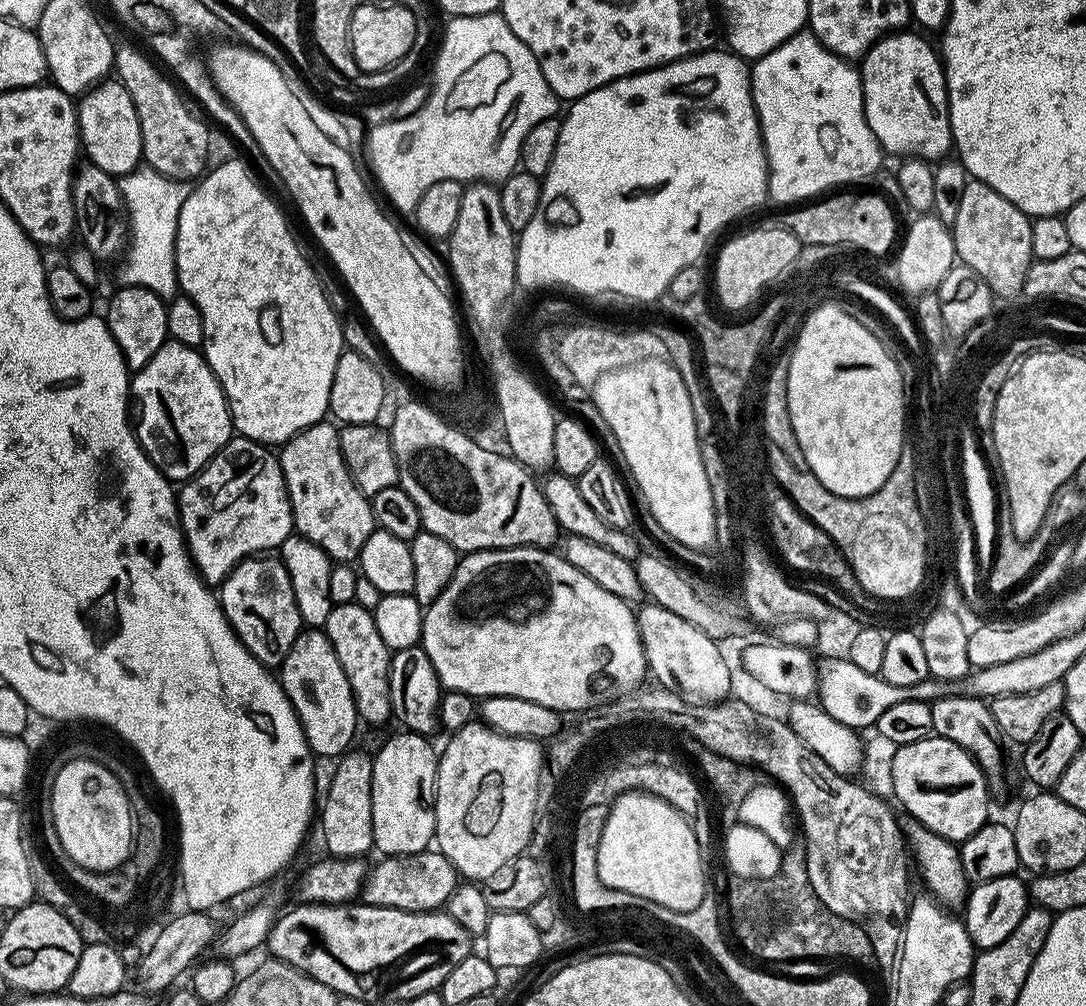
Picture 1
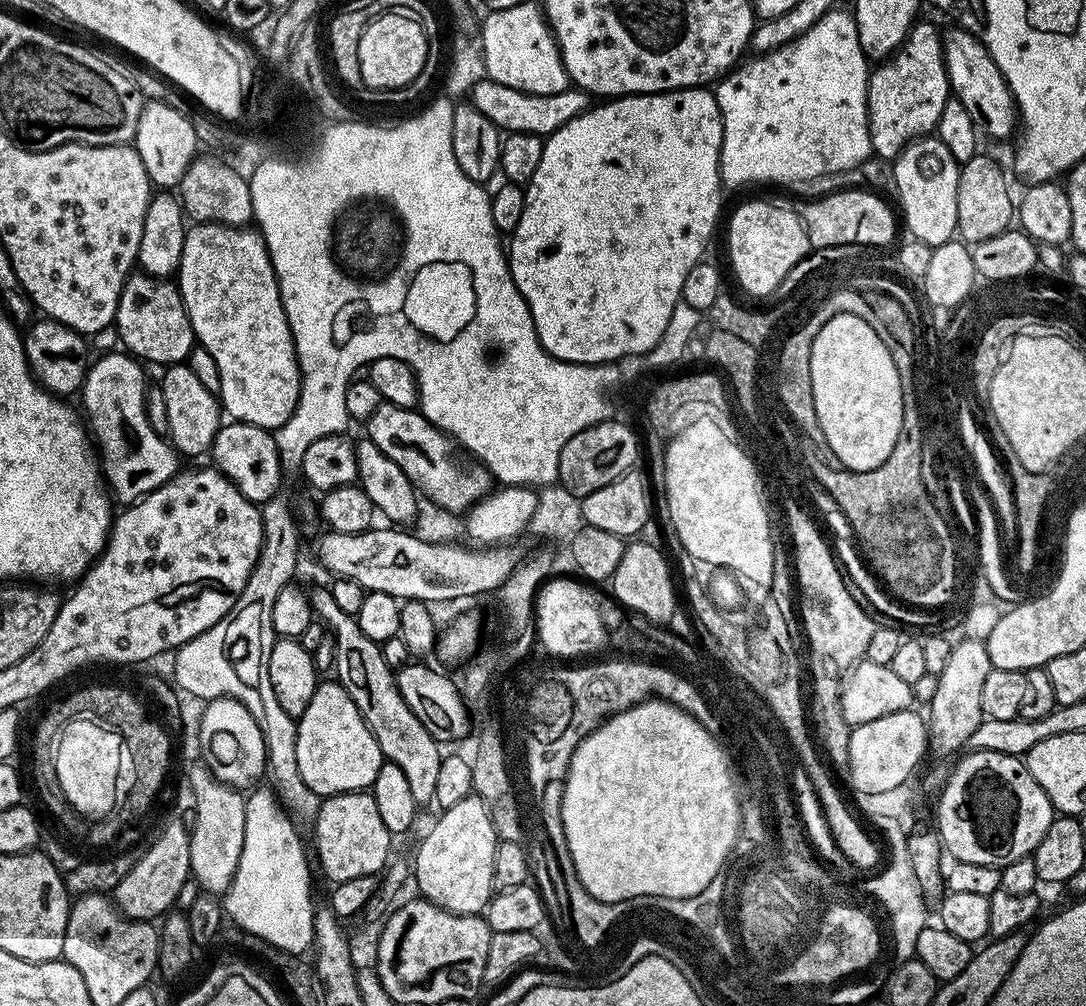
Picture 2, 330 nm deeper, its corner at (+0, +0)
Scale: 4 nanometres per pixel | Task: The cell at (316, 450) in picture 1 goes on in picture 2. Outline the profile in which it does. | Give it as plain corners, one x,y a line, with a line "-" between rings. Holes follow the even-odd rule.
239,422
225,423
216,432
211,456
211,463
253,504
261,506
281,491
280,455
276,437
269,429

